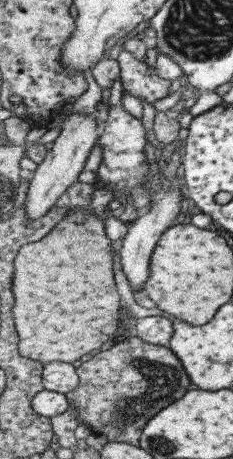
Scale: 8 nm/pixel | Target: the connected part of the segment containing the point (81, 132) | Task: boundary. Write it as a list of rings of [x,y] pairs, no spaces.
[[[69,114],[68,118],[61,120],[57,115],[52,121],[45,123],[47,129],[59,127],[61,132],[53,142],[53,147],[46,153],[42,162],[36,167],[33,178],[29,181],[29,187],[24,201],[24,210],[29,219],[43,217],[59,201],[59,197],[69,189],[72,183],[78,180],[79,174],[85,167],[91,150],[97,145],[97,127],[95,115],[84,116],[81,114]]]

